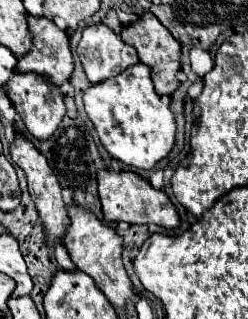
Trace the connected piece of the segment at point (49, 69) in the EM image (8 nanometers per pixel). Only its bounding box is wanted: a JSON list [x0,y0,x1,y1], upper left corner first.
[18,17,74,87]

